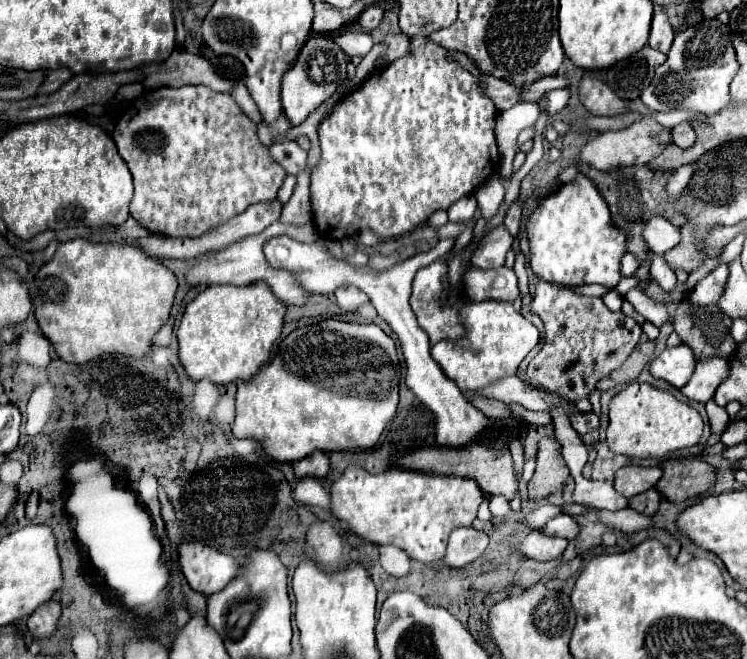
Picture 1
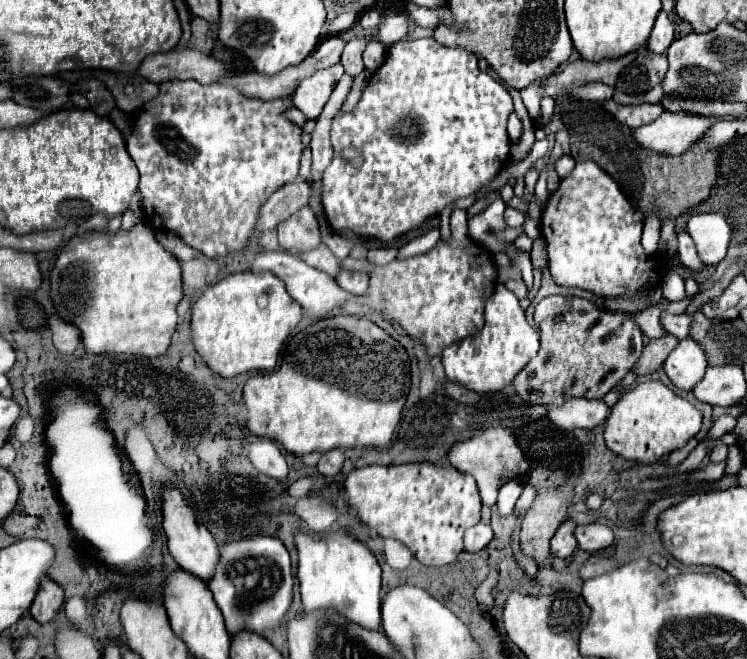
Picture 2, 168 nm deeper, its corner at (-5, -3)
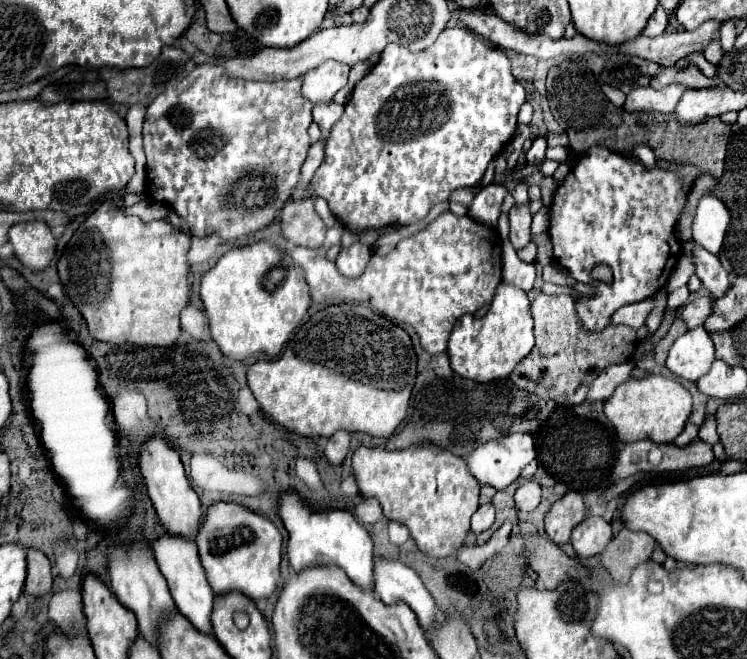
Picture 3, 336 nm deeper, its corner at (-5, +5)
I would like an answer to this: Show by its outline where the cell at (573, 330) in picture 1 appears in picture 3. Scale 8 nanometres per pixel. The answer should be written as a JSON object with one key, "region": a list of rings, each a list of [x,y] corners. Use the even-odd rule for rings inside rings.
{"region":[[[540,293],[530,303],[534,319],[536,345],[522,363],[510,373],[512,383],[542,399],[554,399],[558,405],[572,407],[586,399],[592,381],[612,363],[630,361],[636,349],[636,331],[626,325],[608,325],[604,331],[584,331],[576,319],[572,295]]]}

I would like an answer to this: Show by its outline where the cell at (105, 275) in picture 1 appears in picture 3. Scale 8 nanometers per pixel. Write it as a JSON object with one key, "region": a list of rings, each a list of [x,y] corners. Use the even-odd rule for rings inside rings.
{"region":[[[104,201],[72,235],[64,255],[58,261],[58,273],[68,297],[80,309],[94,339],[112,345],[172,345],[180,335],[180,311],[190,303],[188,273],[190,265],[186,253],[190,249],[190,235],[176,229],[166,219],[144,223],[140,217],[128,217],[112,201]]]}

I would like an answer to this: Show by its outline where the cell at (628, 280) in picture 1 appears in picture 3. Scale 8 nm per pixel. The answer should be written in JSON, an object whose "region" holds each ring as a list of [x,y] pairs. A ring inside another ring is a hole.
{"region":[[[704,197],[696,209],[694,217],[694,241],[700,243],[706,251],[718,253],[730,223],[730,213],[718,197]]]}

